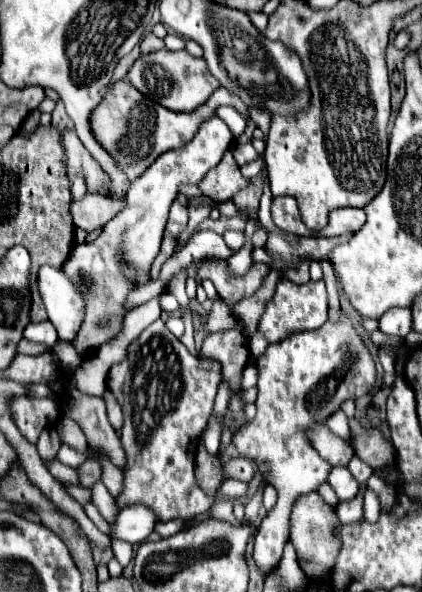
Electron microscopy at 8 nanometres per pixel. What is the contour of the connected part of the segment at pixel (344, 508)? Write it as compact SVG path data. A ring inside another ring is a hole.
M360 486L360 494L358 494L354 500L340 502L340 504L338 504L336 514L338 514L338 518L340 518L342 524L352 524L352 522L362 520L362 516L364 516L364 506L362 506L364 488L366 488L366 486Z

